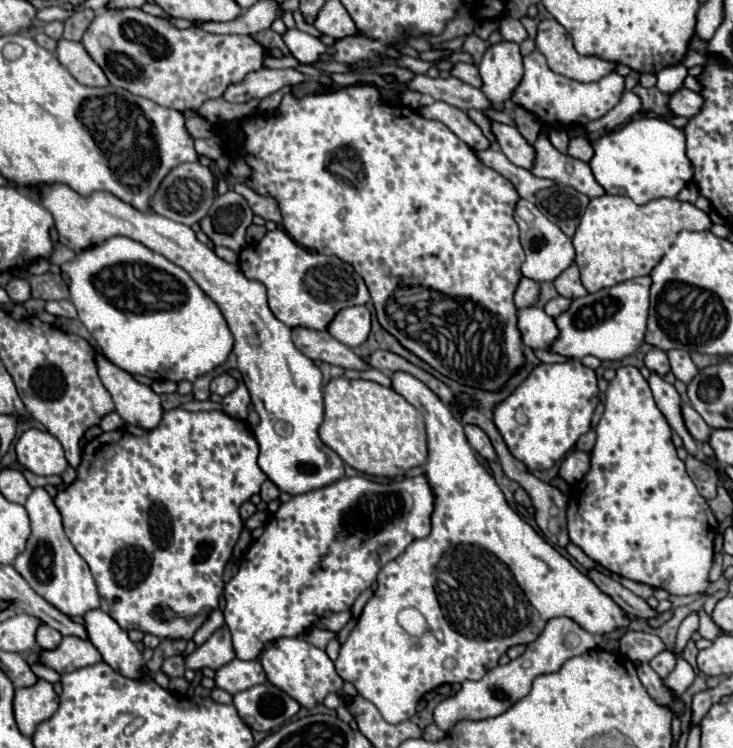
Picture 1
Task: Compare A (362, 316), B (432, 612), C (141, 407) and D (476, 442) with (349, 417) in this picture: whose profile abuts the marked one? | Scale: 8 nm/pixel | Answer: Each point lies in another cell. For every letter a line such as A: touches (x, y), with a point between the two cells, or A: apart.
A: apart
B: touches (422, 417)
C: apart
D: apart

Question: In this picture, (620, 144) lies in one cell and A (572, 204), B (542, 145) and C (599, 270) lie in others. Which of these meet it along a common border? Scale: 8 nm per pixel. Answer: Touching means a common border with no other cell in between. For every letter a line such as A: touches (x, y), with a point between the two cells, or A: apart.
A: apart
B: touches (596, 179)
C: touches (639, 203)

